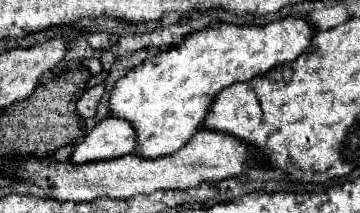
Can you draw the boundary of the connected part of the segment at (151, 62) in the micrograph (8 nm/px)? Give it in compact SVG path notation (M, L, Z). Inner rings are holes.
M286 17L280 21L268 23L264 27L222 23L220 27L210 27L210 29L192 33L182 43L146 59L138 67L130 69L124 77L120 77L114 85L114 89L110 91L108 111L112 117L130 121L130 125L134 127L134 131L136 131L134 153L136 155L140 155L144 159L156 159L156 157L176 153L202 127L208 107L212 105L214 97L222 89L234 85L234 83L240 83L240 81L250 81L250 77L262 75L276 65L284 65L286 61L294 61L294 57L302 55L304 49L308 49L312 33L314 33L314 27L310 23L306 23L304 17Z

